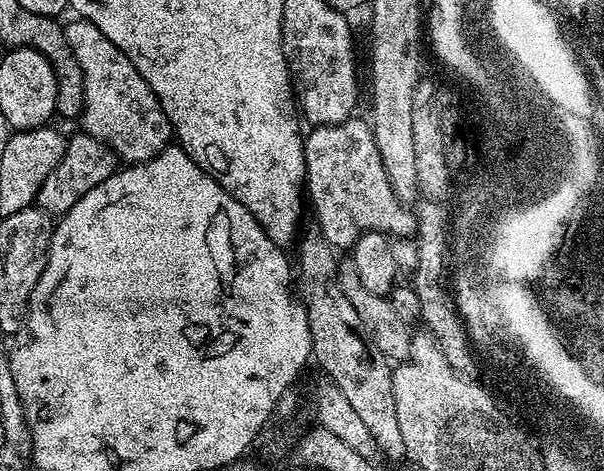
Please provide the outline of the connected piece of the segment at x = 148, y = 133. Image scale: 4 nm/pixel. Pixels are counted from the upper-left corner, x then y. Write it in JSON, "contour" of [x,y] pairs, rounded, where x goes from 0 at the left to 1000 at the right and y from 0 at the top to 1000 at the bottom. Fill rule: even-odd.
{"contour":[[[121,40],[109,45],[106,59],[113,74],[113,100],[119,100],[119,117],[126,117],[126,134],[132,134],[132,151],[139,151],[139,219],[142,229],[137,231],[132,251],[134,272],[159,295],[174,304],[184,321],[190,325],[204,344],[227,346],[230,342],[248,342],[270,316],[276,314],[285,299],[285,276],[278,244],[265,227],[252,185],[238,176],[232,151],[219,142],[212,117],[166,66],[151,45]]]}

